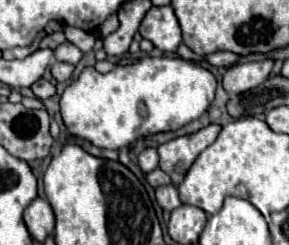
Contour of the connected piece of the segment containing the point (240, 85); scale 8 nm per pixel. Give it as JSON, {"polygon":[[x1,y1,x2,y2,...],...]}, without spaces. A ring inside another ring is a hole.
{"polygon":[[261,60,261,62,241,62,231,68,227,68,223,76,223,88,229,94,241,94,251,88,257,88,271,72,273,60]]}

